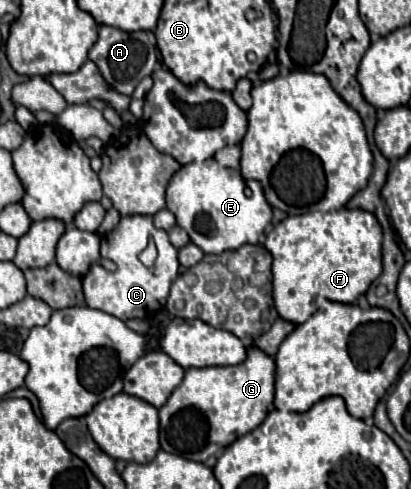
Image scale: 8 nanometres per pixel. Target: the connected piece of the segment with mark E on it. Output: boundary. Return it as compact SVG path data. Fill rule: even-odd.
M214 158L182 166L166 188L166 208L188 232L190 240L206 254L236 250L244 244L258 244L260 234L272 220L272 208L262 194L258 180L244 180L238 170L220 166Z

